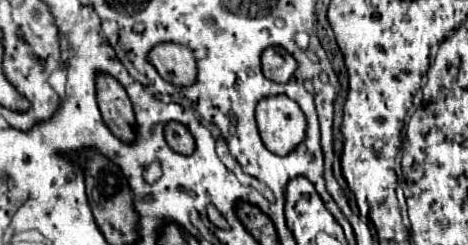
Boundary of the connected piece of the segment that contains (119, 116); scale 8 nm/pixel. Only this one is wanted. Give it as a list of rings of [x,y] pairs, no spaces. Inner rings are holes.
[[[97,74],[97,104],[109,130],[123,142],[135,138],[135,116],[125,88],[109,74]]]

